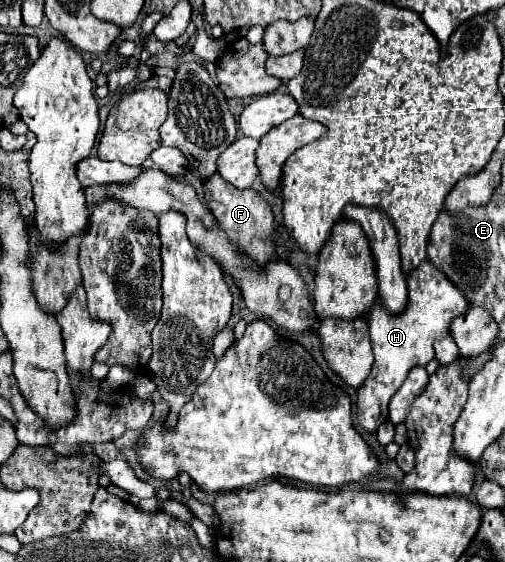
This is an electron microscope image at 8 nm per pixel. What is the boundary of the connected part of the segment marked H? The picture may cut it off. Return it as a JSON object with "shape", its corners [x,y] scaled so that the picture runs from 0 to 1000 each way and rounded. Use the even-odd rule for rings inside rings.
{"shape":[[[836,464],[808,493],[808,546],[792,560],[768,560],[745,536],[725,557],[741,649],[729,674],[709,692],[709,746],[717,760],[741,767],[768,742],[768,714],[800,681],[816,653],[844,653],[859,639],[859,607],[891,600],[891,578],[903,564],[923,557],[931,536],[871,479],[851,464]]]}

